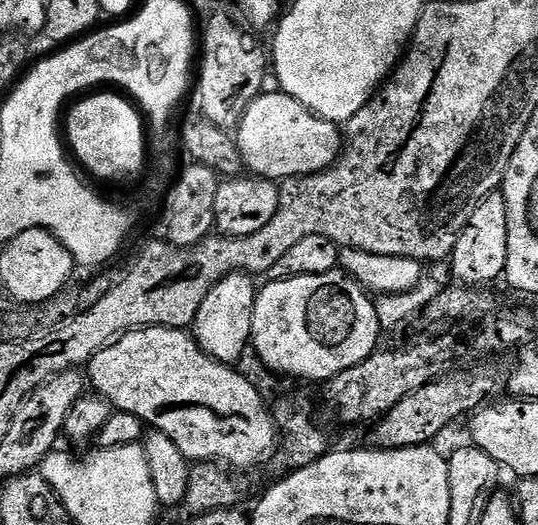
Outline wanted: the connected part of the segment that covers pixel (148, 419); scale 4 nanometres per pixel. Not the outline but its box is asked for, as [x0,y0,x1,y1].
[85,326,277,470]

